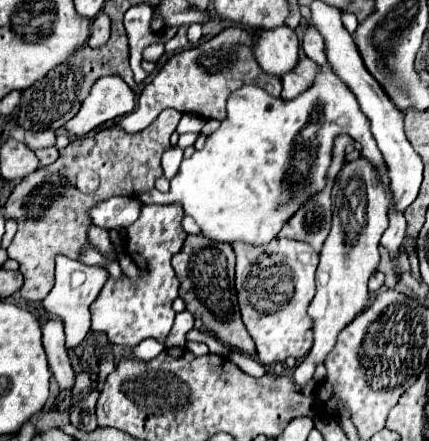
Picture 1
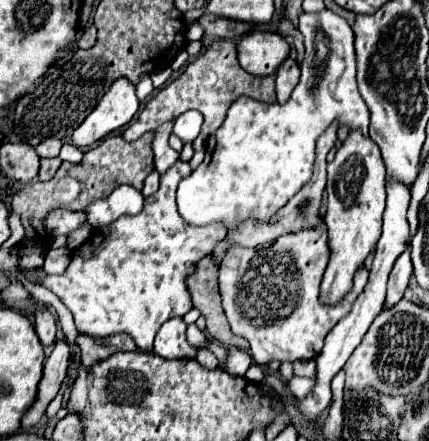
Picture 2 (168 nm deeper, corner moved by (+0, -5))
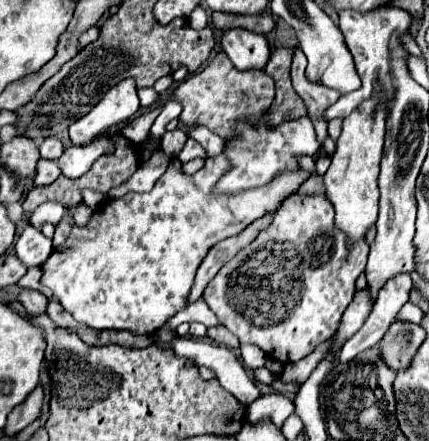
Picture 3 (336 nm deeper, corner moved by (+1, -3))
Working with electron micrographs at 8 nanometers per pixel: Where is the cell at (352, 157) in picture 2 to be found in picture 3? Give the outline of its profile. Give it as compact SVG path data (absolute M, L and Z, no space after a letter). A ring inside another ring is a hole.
M375 93L373 99L365 101L357 111L343 119L343 131L337 139L337 151L333 153L331 167L323 175L327 197L335 207L335 227L347 235L349 247L355 241L365 239L371 225L375 225L379 215L379 159L383 151L385 137L385 111L379 105L381 97Z

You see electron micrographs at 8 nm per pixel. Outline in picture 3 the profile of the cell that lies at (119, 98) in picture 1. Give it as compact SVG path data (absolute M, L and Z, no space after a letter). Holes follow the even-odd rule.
M123 79L119 85L111 87L105 97L69 129L69 139L73 145L87 145L101 133L129 121L139 111L139 97L135 81Z

